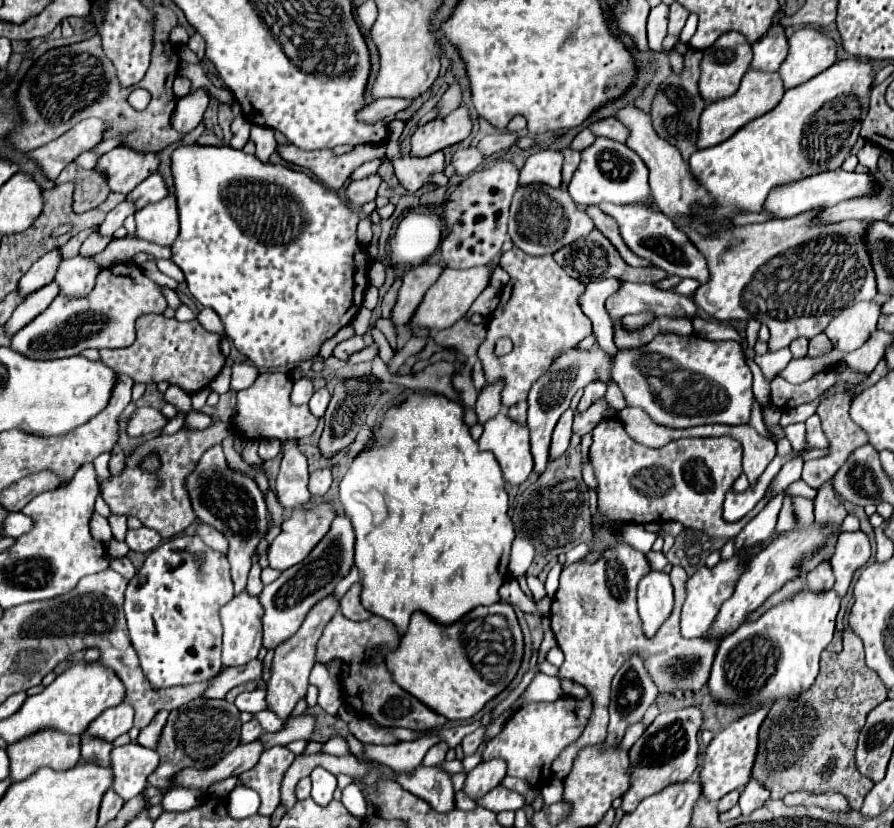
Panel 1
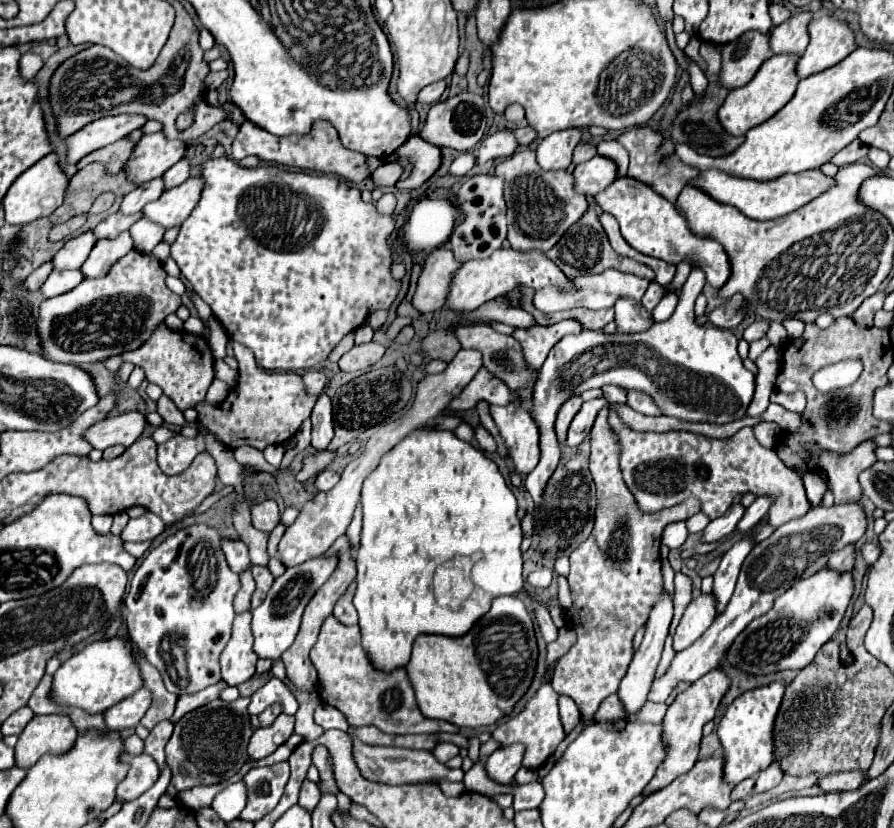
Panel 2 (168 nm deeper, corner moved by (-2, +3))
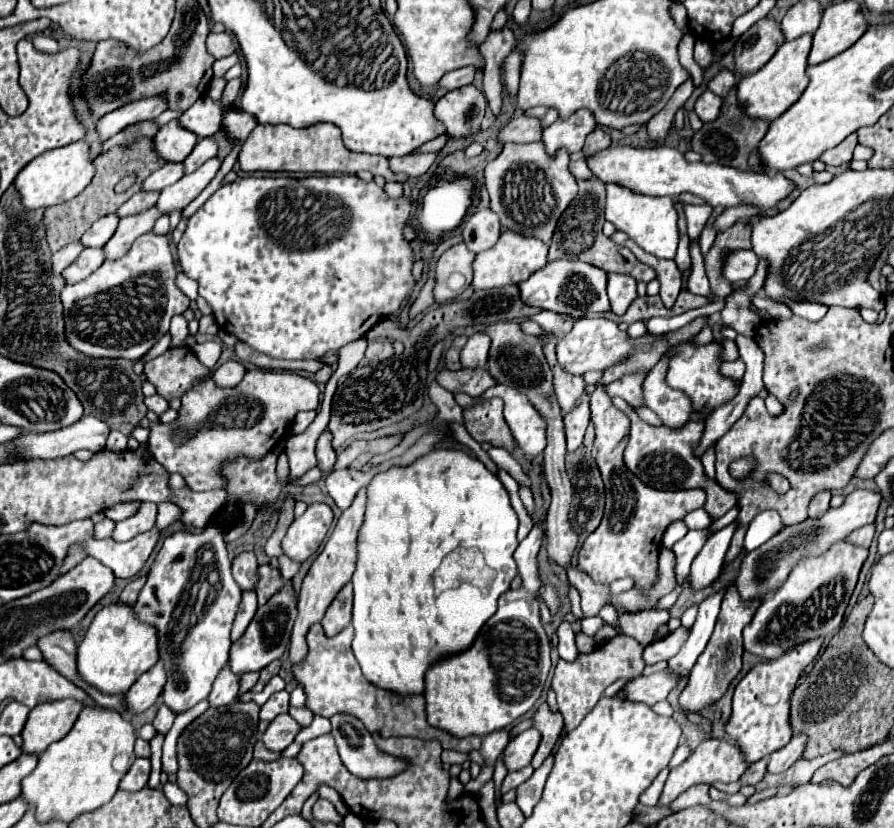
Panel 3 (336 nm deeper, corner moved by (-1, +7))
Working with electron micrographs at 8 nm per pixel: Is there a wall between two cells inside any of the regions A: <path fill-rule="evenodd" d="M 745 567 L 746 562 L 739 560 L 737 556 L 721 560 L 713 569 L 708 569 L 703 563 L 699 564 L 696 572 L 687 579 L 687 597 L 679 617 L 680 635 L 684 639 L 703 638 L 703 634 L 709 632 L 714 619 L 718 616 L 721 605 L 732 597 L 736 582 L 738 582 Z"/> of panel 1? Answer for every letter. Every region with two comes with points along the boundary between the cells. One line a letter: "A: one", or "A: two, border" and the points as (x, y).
A: one

